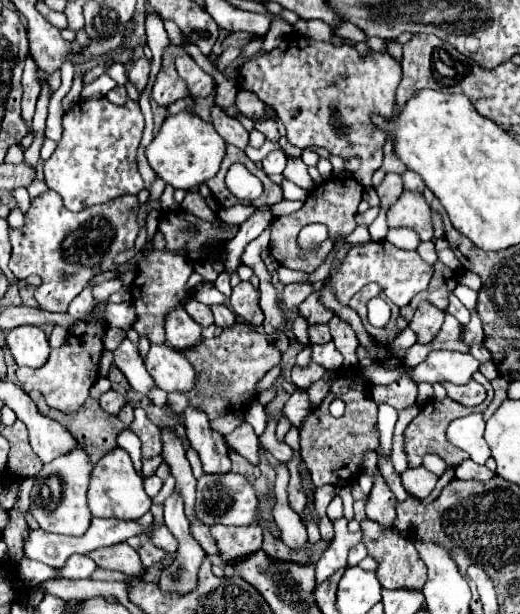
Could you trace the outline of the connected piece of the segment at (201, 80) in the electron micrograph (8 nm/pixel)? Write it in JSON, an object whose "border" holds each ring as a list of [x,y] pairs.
{"border":[[[181,52],[175,58],[175,66],[177,66],[179,76],[187,82],[191,96],[209,96],[209,92],[213,90],[215,82],[207,72],[203,72],[197,66],[197,62],[187,52]]]}

